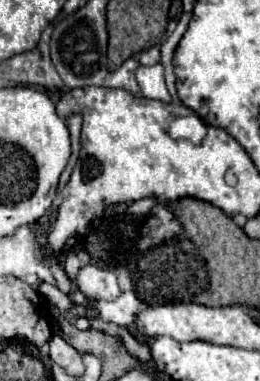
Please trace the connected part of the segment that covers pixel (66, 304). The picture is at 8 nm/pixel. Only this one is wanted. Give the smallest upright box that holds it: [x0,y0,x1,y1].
[37,282,72,314]

